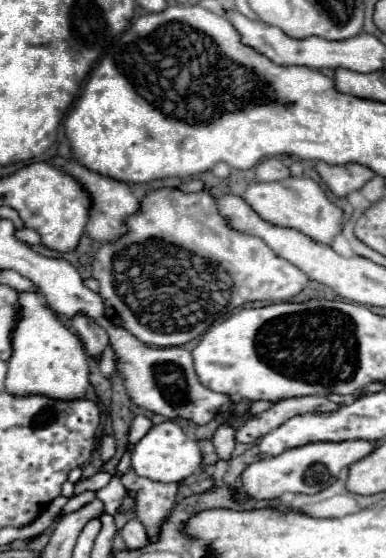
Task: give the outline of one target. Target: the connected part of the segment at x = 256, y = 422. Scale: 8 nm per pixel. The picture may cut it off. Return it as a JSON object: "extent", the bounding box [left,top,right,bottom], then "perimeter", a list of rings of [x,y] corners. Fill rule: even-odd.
{"extent":[235,397,341,443],"perimeter":[[[295,397],[295,399],[285,399],[285,401],[277,401],[269,411],[249,419],[235,435],[237,441],[241,443],[255,443],[261,435],[277,429],[279,425],[283,425],[287,419],[301,415],[301,413],[325,413],[325,411],[335,411],[341,405],[329,401],[327,397]]]}

